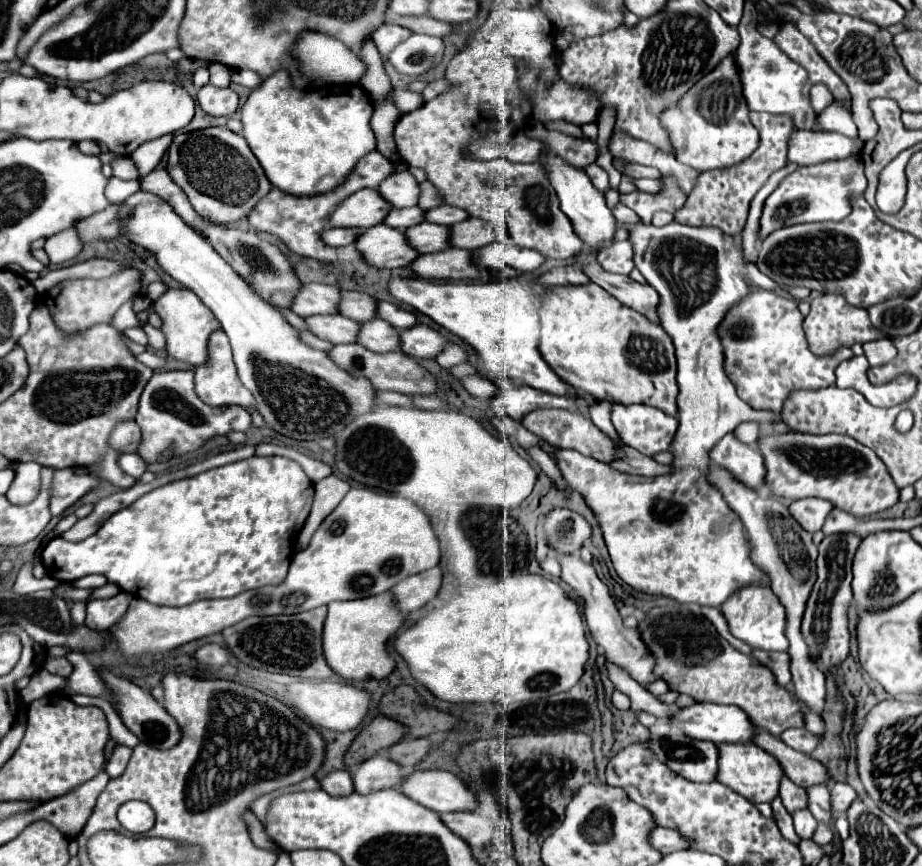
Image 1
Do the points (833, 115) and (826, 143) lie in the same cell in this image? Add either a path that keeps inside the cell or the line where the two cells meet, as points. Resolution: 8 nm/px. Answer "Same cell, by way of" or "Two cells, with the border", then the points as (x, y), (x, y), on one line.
Two cells, with the border (816, 128), (819, 131), (824, 131), (827, 133), (840, 133), (844, 136), (847, 136), (848, 138), (857, 138), (858, 140)

